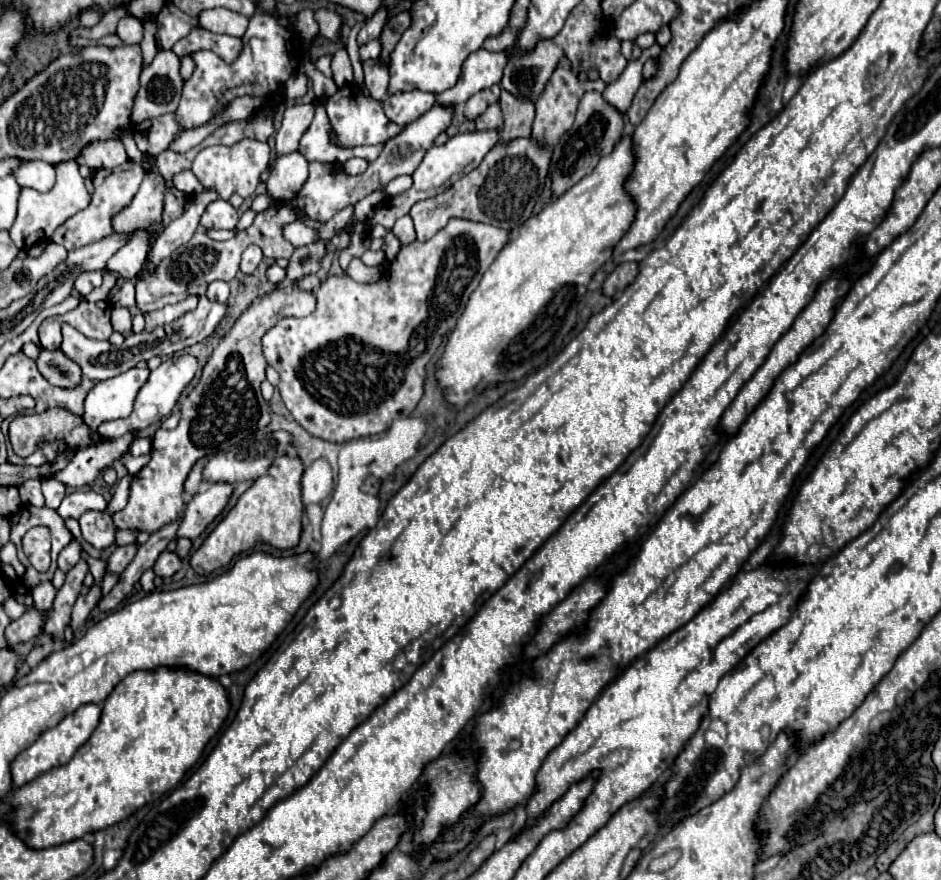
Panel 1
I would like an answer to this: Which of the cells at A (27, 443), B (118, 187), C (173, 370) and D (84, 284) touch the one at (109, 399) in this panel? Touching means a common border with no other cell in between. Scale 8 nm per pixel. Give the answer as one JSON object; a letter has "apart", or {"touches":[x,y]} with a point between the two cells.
{"A":{"touches":[87,426]},"B":"apart","C":{"touches":[132,406]},"D":"apart"}

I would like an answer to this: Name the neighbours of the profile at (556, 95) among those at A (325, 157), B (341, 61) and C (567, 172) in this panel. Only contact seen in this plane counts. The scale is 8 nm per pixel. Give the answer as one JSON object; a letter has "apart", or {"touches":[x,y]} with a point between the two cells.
{"A":"apart","B":"apart","C":{"touches":[575,115]}}

